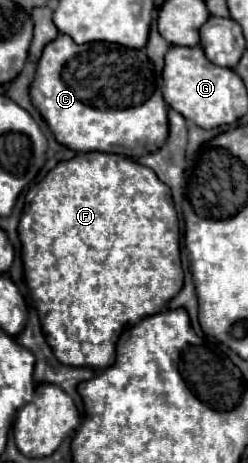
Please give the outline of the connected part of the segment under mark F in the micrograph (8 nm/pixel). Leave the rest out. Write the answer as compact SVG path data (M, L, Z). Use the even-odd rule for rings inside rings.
M87 152L87 154L77 154L71 160L59 162L53 170L42 181L35 184L29 190L29 197L33 200L29 202L27 212L19 220L19 240L23 244L23 264L25 264L25 280L31 290L41 330L47 340L47 344L53 348L53 354L61 364L67 366L89 366L89 368L109 368L115 360L115 342L121 336L121 332L127 326L137 324L145 316L153 316L161 312L167 302L177 296L177 292L183 286L183 268L181 268L181 256L179 249L179 218L173 208L169 188L163 184L157 174L143 166L137 164L135 160L119 154L105 154L105 152Z

